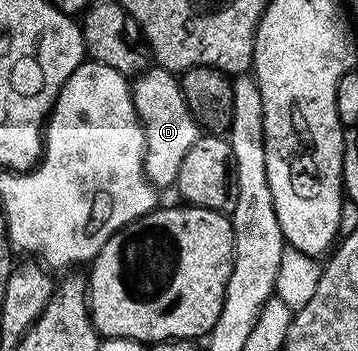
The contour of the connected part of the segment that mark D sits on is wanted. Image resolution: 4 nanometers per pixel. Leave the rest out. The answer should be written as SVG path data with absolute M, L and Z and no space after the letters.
M149 66L131 81L130 87L136 113L144 127L144 174L152 183L153 188L157 190L171 189L175 185L176 175L182 166L182 158L186 158L186 150L190 150L190 146L194 146L194 142L202 135L202 129L186 106L186 98L180 89L177 73L169 72L167 68Z

